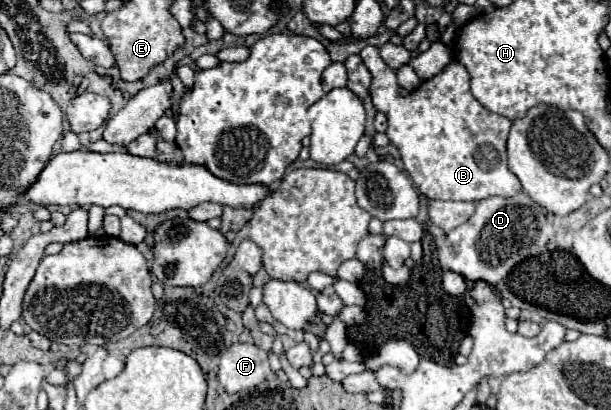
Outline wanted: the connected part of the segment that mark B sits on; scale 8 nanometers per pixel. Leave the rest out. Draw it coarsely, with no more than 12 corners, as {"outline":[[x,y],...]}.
{"outline":[[360,52],[388,138],[430,200],[514,196],[512,120],[450,62],[400,96]]}

